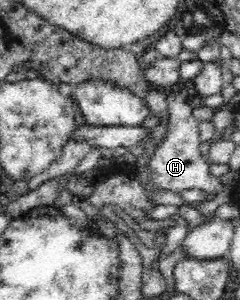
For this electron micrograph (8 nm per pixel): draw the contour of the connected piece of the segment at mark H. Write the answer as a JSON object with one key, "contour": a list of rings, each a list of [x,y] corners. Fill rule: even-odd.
{"contour":[[[169,94],[167,96],[167,106],[169,107],[169,124],[165,142],[153,152],[151,156],[151,178],[153,184],[159,188],[167,188],[173,192],[183,192],[189,189],[205,190],[215,195],[223,190],[223,182],[211,174],[209,167],[211,162],[207,156],[201,155],[199,151],[201,138],[199,122],[193,117],[194,107],[188,102],[187,94]]]}

